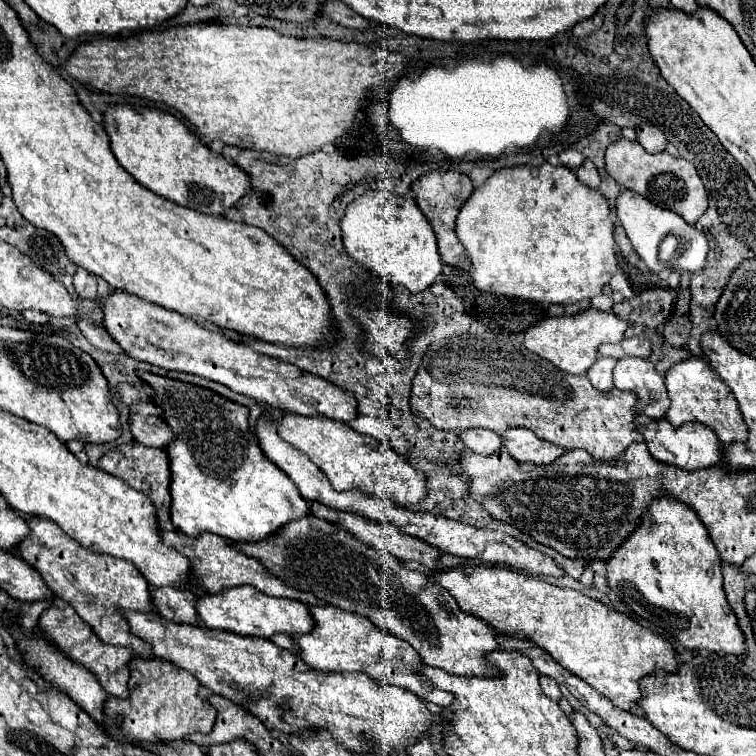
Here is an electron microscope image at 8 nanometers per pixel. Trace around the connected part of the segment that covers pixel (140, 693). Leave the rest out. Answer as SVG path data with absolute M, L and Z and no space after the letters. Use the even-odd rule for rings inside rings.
M132 659L128 663L130 681L128 699L108 697L104 703L104 721L100 727L118 743L134 743L138 747L146 743L160 743L160 741L174 741L192 731L210 733L216 721L216 711L198 697L198 679L192 673L182 671L180 667L156 659Z

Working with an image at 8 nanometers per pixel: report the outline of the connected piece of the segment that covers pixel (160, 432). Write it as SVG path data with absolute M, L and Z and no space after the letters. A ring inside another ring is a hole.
M132 413L130 415L130 431L134 435L134 441L146 445L146 447L158 447L166 449L170 441L174 441L174 431L166 421L152 417L152 415L142 415L142 413Z

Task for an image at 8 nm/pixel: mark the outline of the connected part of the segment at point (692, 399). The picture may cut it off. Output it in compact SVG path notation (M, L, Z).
M690 357L678 365L674 365L666 373L666 389L670 395L670 409L666 413L666 419L680 427L690 421L698 421L702 425L708 425L722 443L744 443L748 439L748 427L742 419L742 413L736 405L734 395L730 395L730 389L716 377L716 373L710 369L710 365L704 359Z

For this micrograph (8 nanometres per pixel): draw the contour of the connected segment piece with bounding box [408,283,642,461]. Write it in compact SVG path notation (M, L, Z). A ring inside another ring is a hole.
M472 283L466 285L466 293L454 303L448 303L444 295L432 295L428 289L412 295L412 317L432 317L436 327L426 335L432 335L432 343L424 353L420 369L412 383L410 407L414 417L428 419L432 427L440 431L464 431L470 427L484 427L498 435L512 427L532 429L540 439L558 445L562 449L586 449L596 459L620 457L632 443L642 441L634 419L638 397L630 391L612 387L610 391L598 391L590 385L586 375L570 375L554 367L552 363L530 353L524 345L524 333L528 327L544 319L544 307L538 303L508 299L478 291Z

